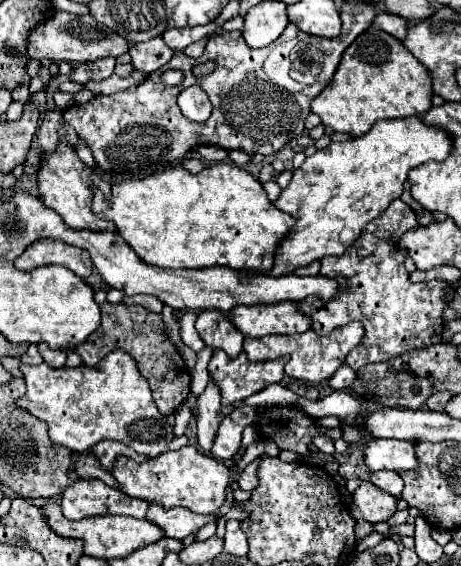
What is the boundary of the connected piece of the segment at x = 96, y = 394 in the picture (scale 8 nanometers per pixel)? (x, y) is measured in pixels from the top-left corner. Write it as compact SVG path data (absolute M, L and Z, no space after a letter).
M111 351L105 359L99 361L95 367L61 367L53 369L47 363L41 365L21 365L23 379L27 383L27 395L17 399L17 405L27 409L31 415L37 419L45 421L49 425L49 437L53 443L65 445L75 453L85 453L89 451L95 443L103 439L115 439L121 441L129 447L133 447L137 453L147 455L147 457L159 457L161 453L169 451L169 443L175 439L173 425L169 425L167 417L159 413L157 405L151 399L151 389L145 377L141 377L137 363L125 353L125 351Z

